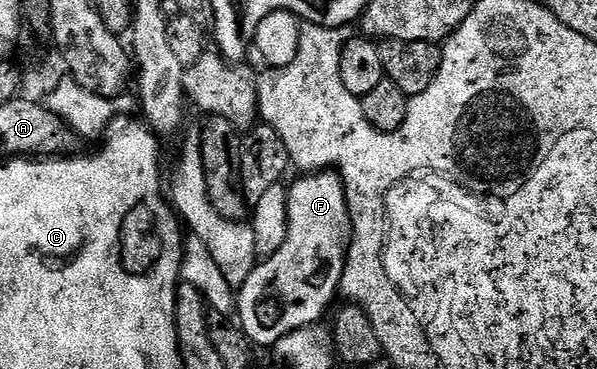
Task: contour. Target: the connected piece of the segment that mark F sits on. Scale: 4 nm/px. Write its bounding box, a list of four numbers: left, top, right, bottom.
[238,170,351,348]

